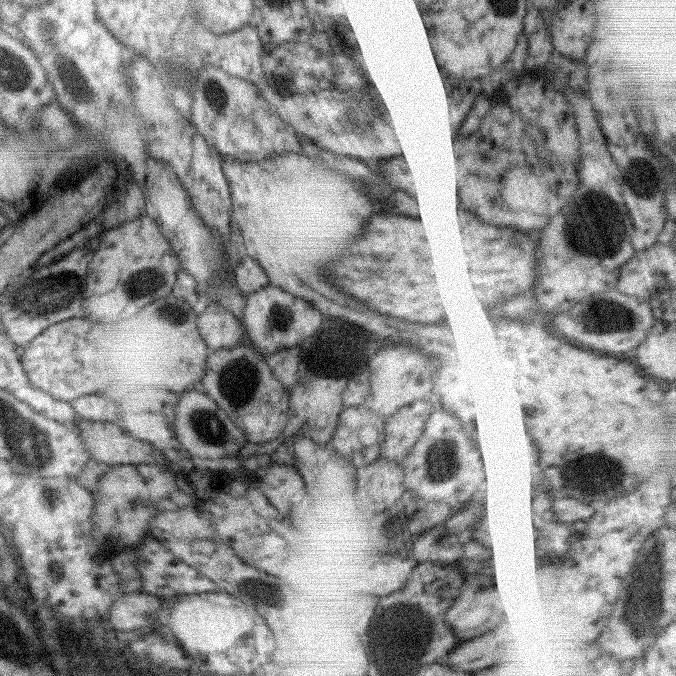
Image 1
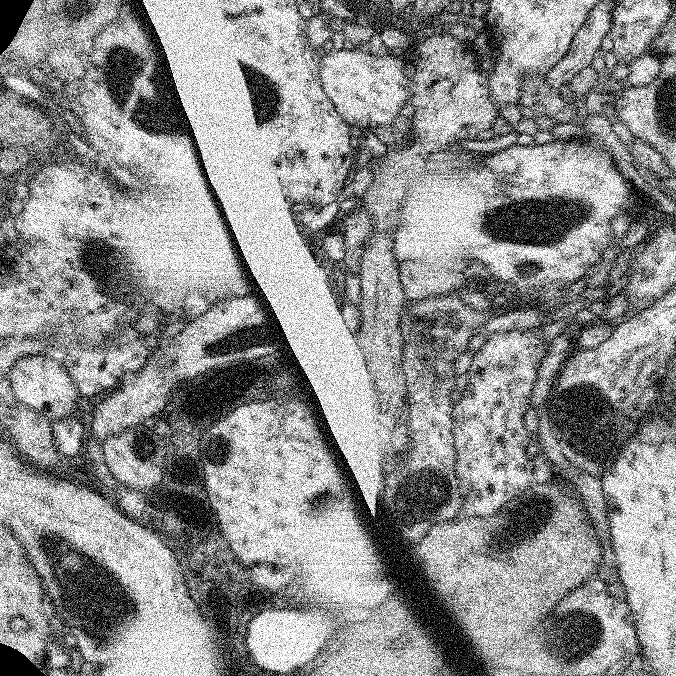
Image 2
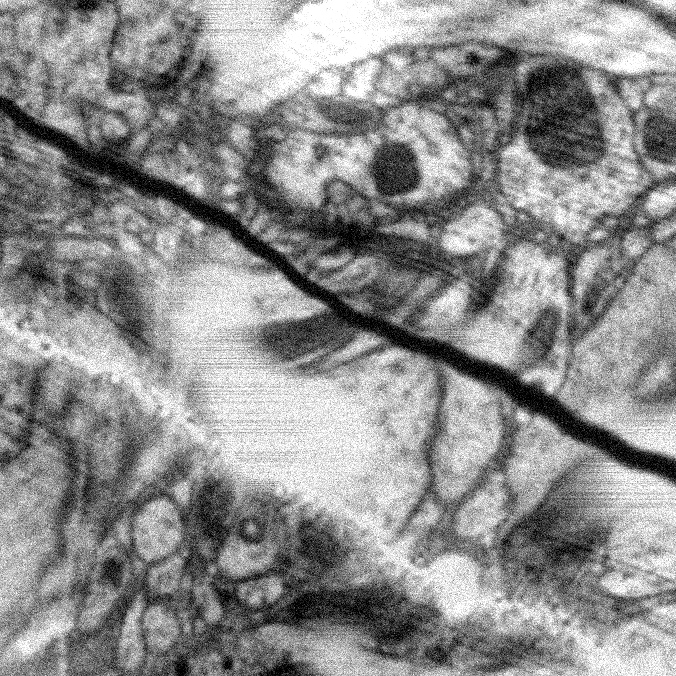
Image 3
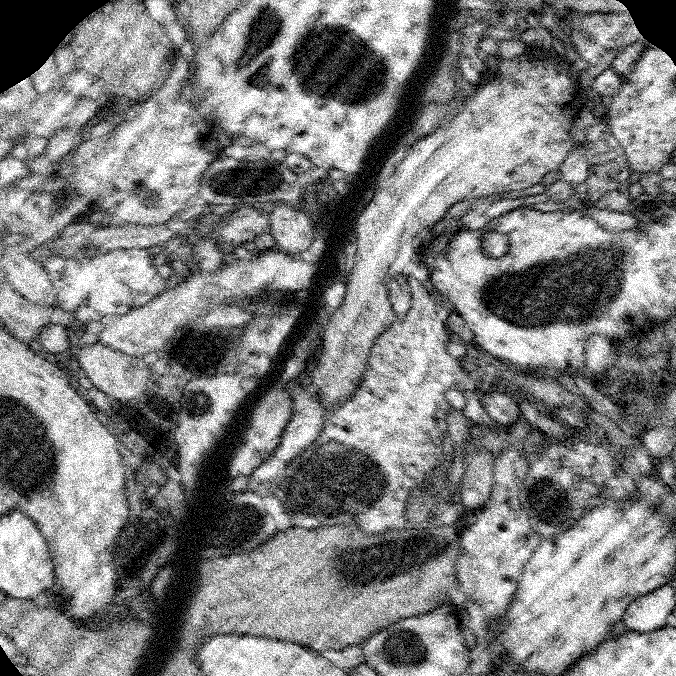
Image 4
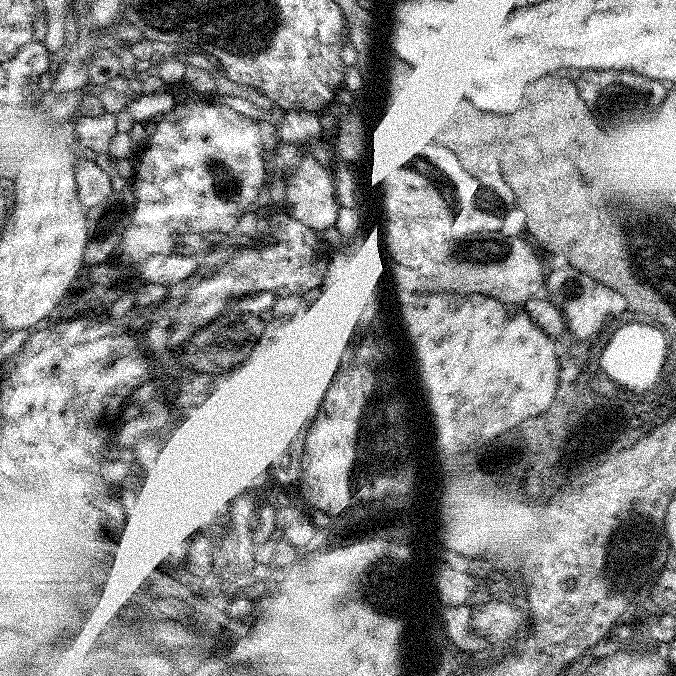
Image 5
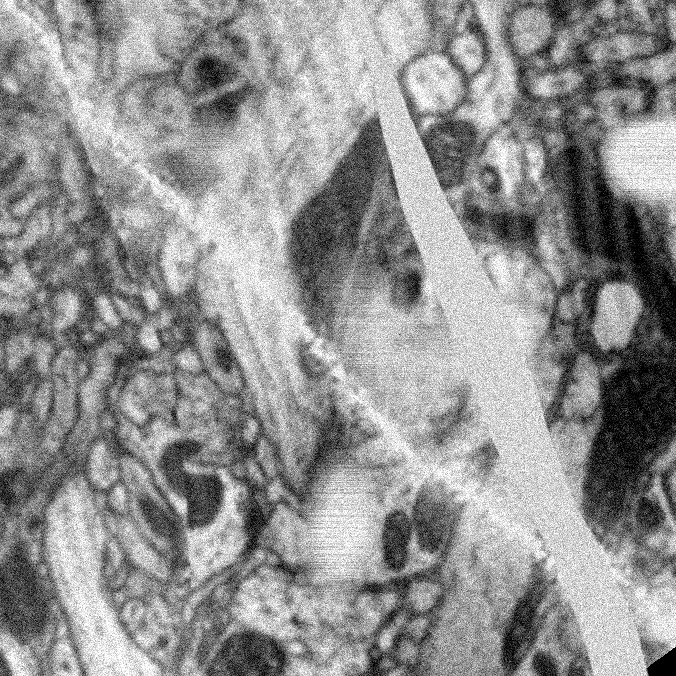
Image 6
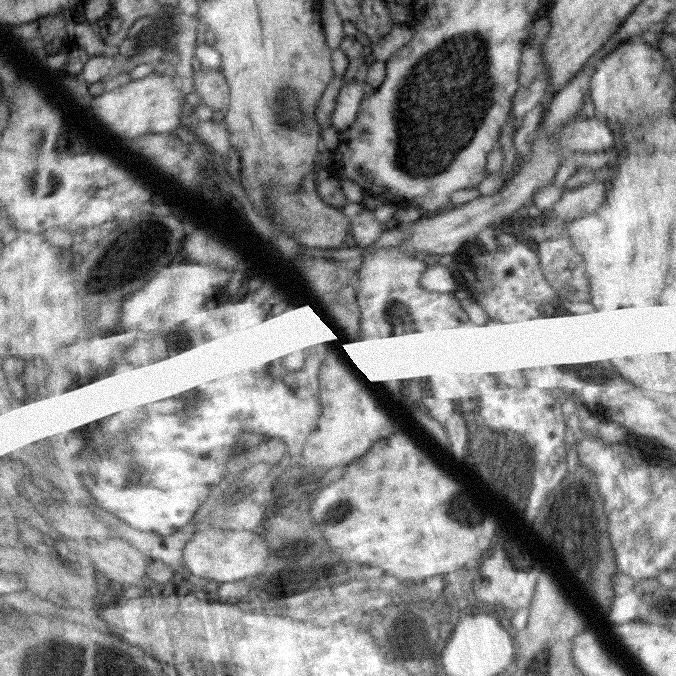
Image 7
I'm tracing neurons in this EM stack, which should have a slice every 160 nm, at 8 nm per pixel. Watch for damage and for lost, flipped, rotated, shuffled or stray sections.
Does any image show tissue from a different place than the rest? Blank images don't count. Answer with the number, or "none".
1

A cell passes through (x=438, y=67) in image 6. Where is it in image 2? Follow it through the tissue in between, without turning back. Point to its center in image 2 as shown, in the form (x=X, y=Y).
(x=41, y=383)

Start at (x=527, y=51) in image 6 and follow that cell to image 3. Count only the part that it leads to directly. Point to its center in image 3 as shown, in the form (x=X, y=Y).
(x=162, y=633)

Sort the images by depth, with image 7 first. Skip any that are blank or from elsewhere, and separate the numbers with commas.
7, 4, 2, 5, 3, 6

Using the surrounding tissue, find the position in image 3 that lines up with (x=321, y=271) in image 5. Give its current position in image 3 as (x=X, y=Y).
(x=387, y=284)

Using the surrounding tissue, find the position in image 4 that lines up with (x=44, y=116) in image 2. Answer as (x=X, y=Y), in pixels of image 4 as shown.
(x=170, y=57)

